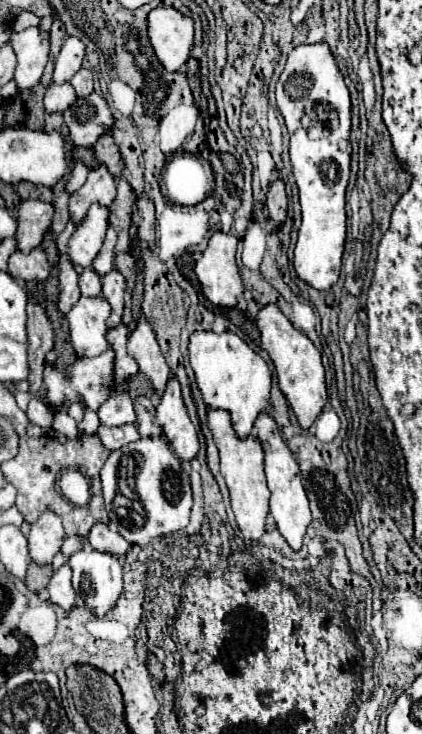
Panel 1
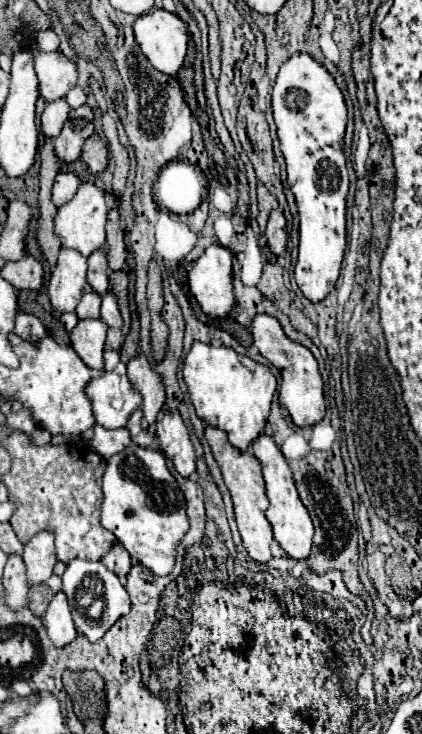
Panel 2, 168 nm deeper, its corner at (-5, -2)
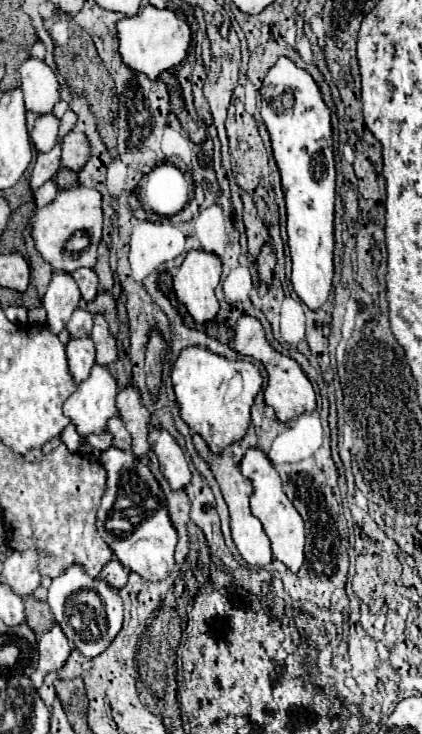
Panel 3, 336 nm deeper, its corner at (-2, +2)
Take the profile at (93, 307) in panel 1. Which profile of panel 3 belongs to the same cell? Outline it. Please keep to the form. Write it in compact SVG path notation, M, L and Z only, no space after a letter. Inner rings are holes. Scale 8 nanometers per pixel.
M90 338L84 340L70 340L66 346L68 356L68 370L76 384L84 382L90 376L94 366L94 344Z

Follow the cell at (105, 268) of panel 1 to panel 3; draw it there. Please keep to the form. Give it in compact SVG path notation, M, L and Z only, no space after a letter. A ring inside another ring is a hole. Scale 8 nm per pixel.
M80 268L80 270L72 272L72 276L74 276L74 280L76 280L78 288L80 288L82 298L84 298L86 302L92 302L92 300L96 298L96 294L98 294L98 278L96 278L94 270L90 270L90 268Z

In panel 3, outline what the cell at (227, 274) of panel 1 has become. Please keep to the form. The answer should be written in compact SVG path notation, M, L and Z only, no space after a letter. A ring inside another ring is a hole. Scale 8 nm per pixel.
M204 250L188 252L186 260L172 278L172 288L176 298L186 306L194 322L210 322L220 306L214 290L220 282L222 262L216 254Z

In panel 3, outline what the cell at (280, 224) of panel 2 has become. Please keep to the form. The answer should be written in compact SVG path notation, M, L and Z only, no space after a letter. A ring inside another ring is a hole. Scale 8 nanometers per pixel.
M270 242L258 254L256 266L258 266L258 278L260 278L260 282L264 282L268 286L270 280L272 280L272 270L276 266L276 254L274 254L274 248L272 248Z

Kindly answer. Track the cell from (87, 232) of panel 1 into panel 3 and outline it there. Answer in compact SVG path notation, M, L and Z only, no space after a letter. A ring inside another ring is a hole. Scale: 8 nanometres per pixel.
M64 272L54 274L48 292L42 300L42 306L48 312L48 320L46 320L48 330L60 334L66 328L72 312L78 308L78 302L80 302L80 290L76 288L72 276Z

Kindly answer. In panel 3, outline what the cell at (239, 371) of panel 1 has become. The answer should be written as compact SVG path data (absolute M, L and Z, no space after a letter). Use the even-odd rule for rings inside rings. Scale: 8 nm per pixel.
M190 346L180 352L170 378L180 408L180 418L190 426L192 432L204 438L214 454L220 454L226 446L242 440L250 424L250 406L262 388L262 376L254 364L228 360L208 352L206 348Z

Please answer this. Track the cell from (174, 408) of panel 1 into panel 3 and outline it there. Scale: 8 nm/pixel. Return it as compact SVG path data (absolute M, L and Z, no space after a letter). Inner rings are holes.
M152 428L148 434L150 448L154 450L158 458L160 472L168 480L172 490L184 490L190 484L190 470L184 458L182 448L176 444L176 440L162 428Z

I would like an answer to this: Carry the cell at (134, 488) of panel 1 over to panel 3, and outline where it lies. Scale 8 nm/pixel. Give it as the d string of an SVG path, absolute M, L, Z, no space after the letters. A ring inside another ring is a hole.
M108 448L102 452L100 464L108 472L108 488L98 508L98 532L102 540L112 548L116 558L144 580L160 582L172 572L174 546L178 534L168 518L168 508L160 484L154 480L148 464L136 460L132 452L120 452Z

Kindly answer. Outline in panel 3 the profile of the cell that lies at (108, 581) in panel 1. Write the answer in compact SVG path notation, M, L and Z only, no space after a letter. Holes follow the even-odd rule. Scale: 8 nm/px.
M70 566L64 574L52 580L46 598L54 622L62 628L64 636L70 640L70 648L78 648L84 658L100 656L122 628L122 600L118 590L108 588L102 580L92 580L84 568Z

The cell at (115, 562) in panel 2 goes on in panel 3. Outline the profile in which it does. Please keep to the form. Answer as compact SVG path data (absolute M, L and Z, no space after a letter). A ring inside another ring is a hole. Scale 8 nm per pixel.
M110 560L102 572L100 572L100 578L114 590L120 590L126 582L128 582L128 568L124 568L118 560Z

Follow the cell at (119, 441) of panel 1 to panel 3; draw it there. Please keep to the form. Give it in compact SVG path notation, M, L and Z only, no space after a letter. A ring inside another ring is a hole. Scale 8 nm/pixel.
M100 432L100 434L92 434L88 436L88 444L92 448L98 448L98 450L108 450L110 448L110 442L112 442L112 436L108 432Z

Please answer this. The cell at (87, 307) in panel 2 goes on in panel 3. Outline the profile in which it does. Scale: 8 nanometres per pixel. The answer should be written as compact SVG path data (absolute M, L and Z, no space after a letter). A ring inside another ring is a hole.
M76 308L76 312L72 314L72 318L68 322L68 332L70 332L70 338L90 336L90 332L92 332L92 314L88 310Z

